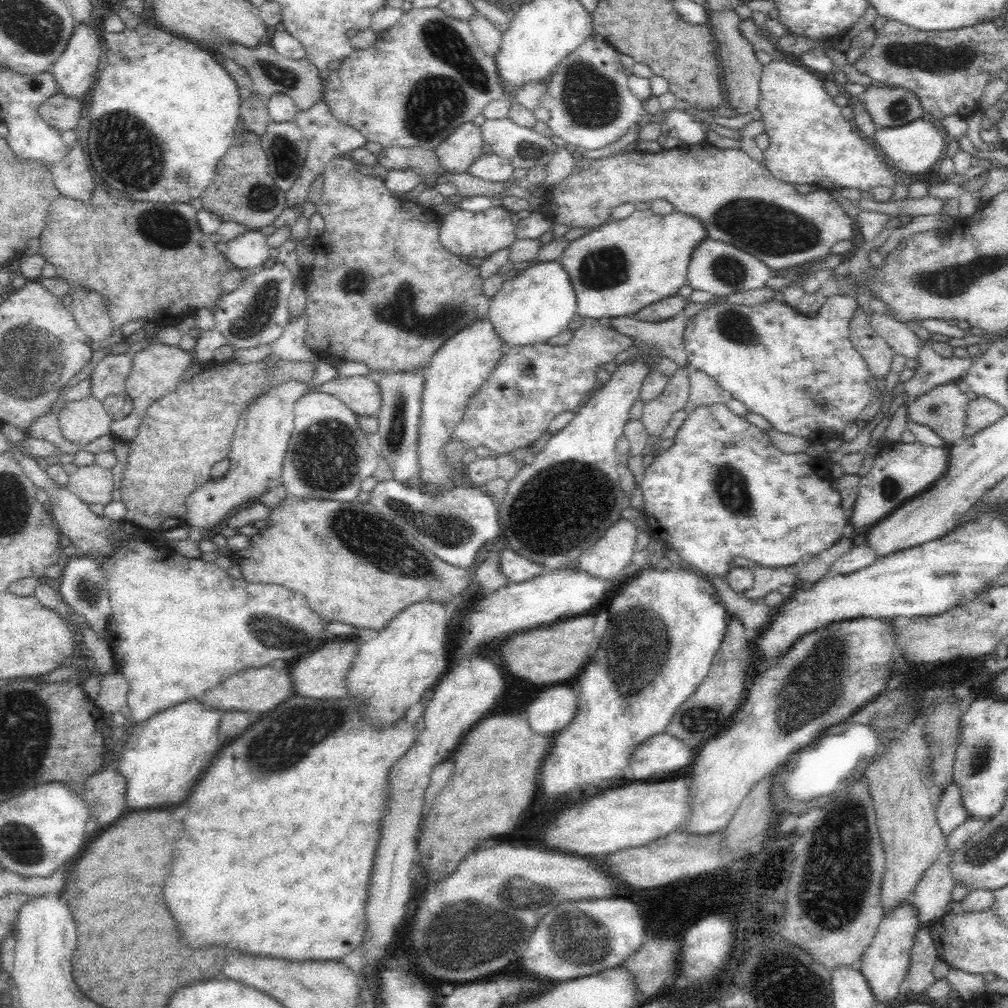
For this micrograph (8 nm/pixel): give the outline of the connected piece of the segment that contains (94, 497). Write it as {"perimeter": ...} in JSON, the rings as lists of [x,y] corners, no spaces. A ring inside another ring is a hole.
{"perimeter":[[[98,464],[80,466],[70,474],[68,490],[76,494],[84,504],[102,504],[104,508],[114,500],[114,474]]]}

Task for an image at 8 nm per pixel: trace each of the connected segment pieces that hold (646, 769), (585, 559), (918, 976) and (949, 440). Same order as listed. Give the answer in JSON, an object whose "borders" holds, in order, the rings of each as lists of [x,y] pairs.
{"borders":[[[[658,734],[644,740],[632,754],[630,768],[638,780],[668,776],[694,762],[694,750],[672,734]]],[[[618,520],[604,532],[600,542],[580,554],[580,562],[576,564],[576,568],[604,582],[624,576],[624,568],[632,564],[632,556],[636,554],[636,542],[636,522]]],[[[920,926],[916,930],[912,944],[912,964],[908,968],[908,976],[904,984],[906,992],[922,994],[924,990],[928,990],[928,986],[936,982],[932,974],[936,962],[938,962],[938,952],[936,952],[936,944],[932,942],[930,930],[928,926]]],[[[958,382],[940,384],[906,404],[906,422],[914,422],[914,424],[922,424],[922,426],[932,428],[936,432],[936,436],[940,436],[944,440],[946,448],[950,448],[954,442],[966,438],[964,430],[966,430],[968,404],[970,404],[970,400]]]]}

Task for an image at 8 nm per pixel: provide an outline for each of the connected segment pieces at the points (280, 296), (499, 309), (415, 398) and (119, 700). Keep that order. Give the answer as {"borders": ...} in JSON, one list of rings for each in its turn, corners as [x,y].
{"borders":[[[[278,260],[272,268],[258,268],[252,272],[238,290],[224,294],[212,312],[216,316],[216,330],[226,336],[228,346],[234,350],[248,350],[278,340],[292,318],[288,312],[288,296],[294,290],[294,282],[296,278],[290,268]]],[[[556,260],[556,262],[538,262],[526,270],[520,268],[520,274],[514,280],[504,282],[500,292],[492,296],[488,320],[496,336],[508,350],[514,346],[518,348],[518,346],[548,344],[550,338],[560,336],[564,330],[568,330],[568,324],[576,314],[578,314],[578,298],[570,284],[568,272]]],[[[424,368],[414,372],[380,372],[374,378],[382,392],[382,408],[376,416],[380,424],[378,434],[382,436],[382,456],[388,460],[394,480],[400,482],[402,486],[408,486],[410,480],[420,476],[416,448],[418,448],[418,416],[426,372]]],[[[112,668],[110,672],[106,672],[106,674],[100,678],[100,694],[98,694],[92,702],[98,706],[98,710],[100,710],[102,714],[112,714],[112,716],[114,716],[116,712],[120,712],[122,706],[128,706],[128,682],[126,682],[126,678],[122,676],[120,670]]]]}

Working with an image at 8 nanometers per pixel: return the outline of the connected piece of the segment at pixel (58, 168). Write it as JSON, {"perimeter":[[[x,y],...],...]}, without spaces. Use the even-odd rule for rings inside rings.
{"perimeter":[[[76,144],[70,152],[62,158],[62,162],[50,166],[54,172],[54,184],[60,190],[60,196],[88,202],[94,194],[94,178],[90,174],[90,166],[86,162],[84,152]]]}

